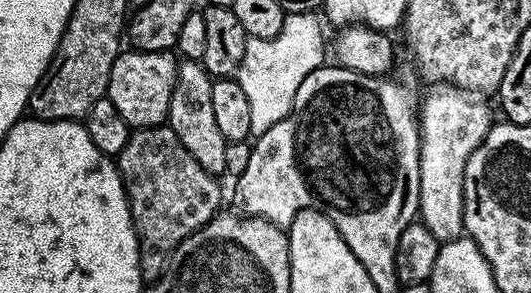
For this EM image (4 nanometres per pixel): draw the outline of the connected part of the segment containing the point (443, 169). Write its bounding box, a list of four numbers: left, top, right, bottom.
[419,83,489,242]

